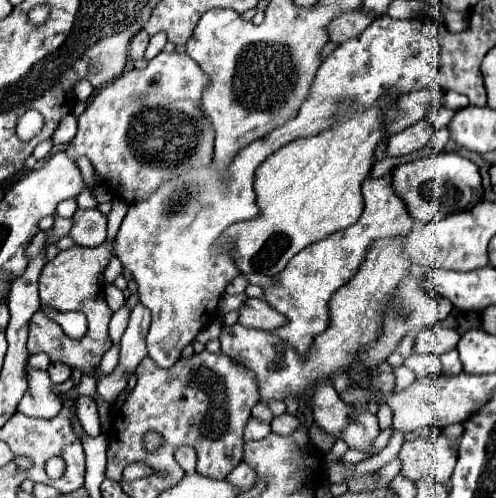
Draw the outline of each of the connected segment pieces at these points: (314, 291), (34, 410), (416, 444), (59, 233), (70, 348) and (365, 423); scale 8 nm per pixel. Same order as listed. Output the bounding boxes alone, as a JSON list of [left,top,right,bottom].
[[264,174,412,352],[18,366,62,418],[398,438,430,482],[50,218,72,242],[28,244,112,374],[342,414,380,454]]

